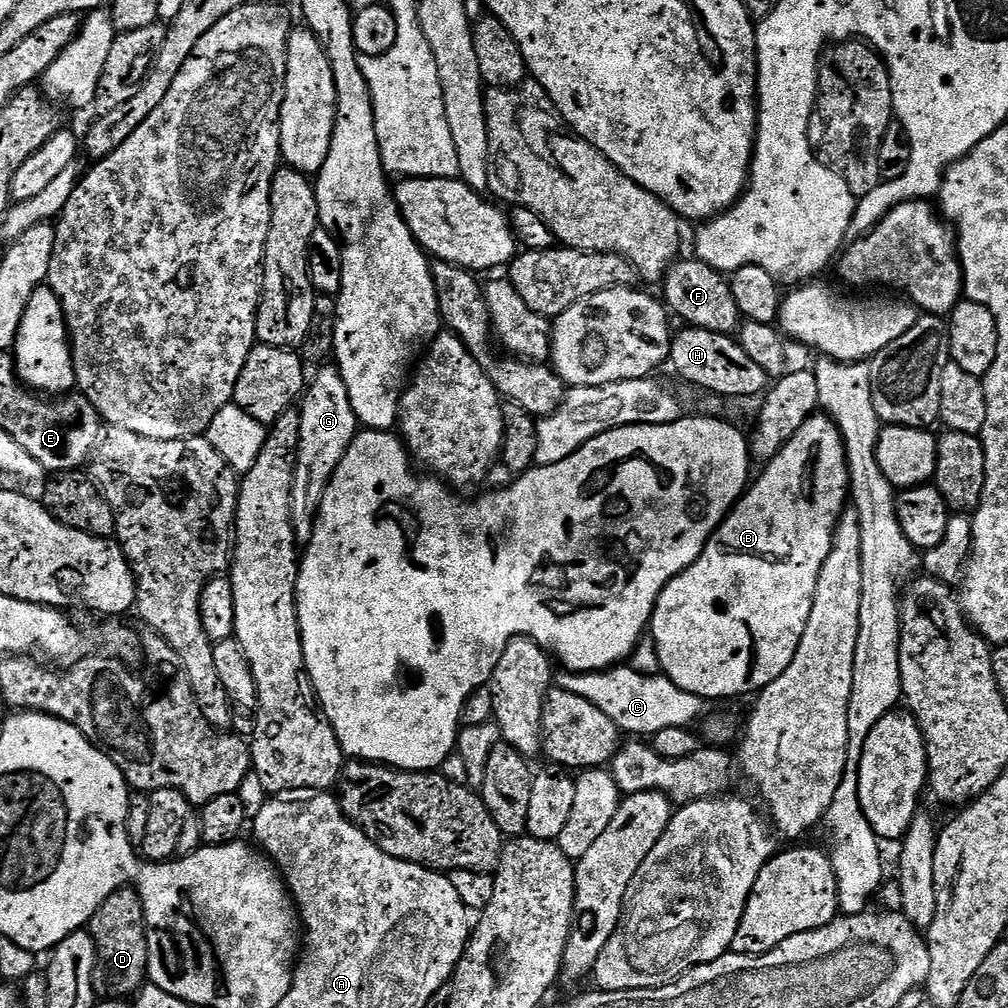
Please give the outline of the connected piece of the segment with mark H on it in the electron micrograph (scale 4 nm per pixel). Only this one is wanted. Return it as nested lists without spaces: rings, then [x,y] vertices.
[[[691,326],[681,327],[681,332],[678,331],[671,337],[671,355],[670,355],[670,365],[685,380],[688,384],[693,384],[696,388],[705,388],[708,392],[713,392],[716,396],[757,396],[757,398],[763,397],[767,393],[770,387],[770,377],[766,374],[766,370],[762,370],[762,366],[757,366],[748,355],[746,355],[746,350],[742,350],[742,346],[737,342],[731,335],[723,336],[717,332],[711,332],[710,330],[702,330],[701,328],[694,328]]]

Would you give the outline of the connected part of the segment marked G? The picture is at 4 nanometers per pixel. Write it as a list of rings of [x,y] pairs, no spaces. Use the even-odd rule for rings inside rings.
[[[324,366],[317,372],[320,373],[313,380],[311,377],[298,408],[300,441],[292,487],[292,525],[300,542],[307,542],[312,536],[312,527],[316,525],[316,514],[320,510],[324,492],[348,452],[348,447],[352,445],[352,440],[358,435],[354,406],[350,406],[350,394],[346,394],[346,382],[342,382],[339,368]]]

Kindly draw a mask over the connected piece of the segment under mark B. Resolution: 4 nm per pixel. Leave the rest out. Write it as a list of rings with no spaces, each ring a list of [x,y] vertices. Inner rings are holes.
[[[826,414],[815,417],[814,422],[803,424],[782,446],[782,450],[772,460],[763,465],[764,473],[751,481],[744,495],[732,505],[731,512],[712,533],[706,542],[702,554],[682,574],[678,574],[664,587],[658,598],[656,608],[652,612],[650,635],[657,643],[657,654],[663,675],[667,676],[682,690],[692,695],[700,696],[705,702],[724,700],[727,696],[744,696],[747,692],[759,693],[774,678],[781,676],[790,666],[794,654],[798,650],[798,642],[802,642],[802,634],[806,631],[806,622],[810,622],[810,606],[814,598],[814,590],[818,586],[818,574],[822,570],[822,562],[826,562],[826,554],[832,549],[832,534],[840,515],[846,511],[850,500],[850,485],[848,483],[848,459],[844,453],[844,440],[840,436],[828,436],[828,423],[832,419]]]

